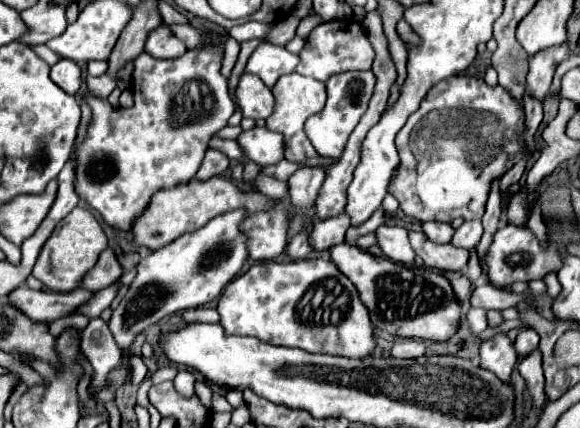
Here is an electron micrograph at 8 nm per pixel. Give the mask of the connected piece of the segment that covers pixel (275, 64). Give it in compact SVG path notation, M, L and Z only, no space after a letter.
M261 43L247 61L245 73L253 73L261 77L267 87L273 87L277 79L285 73L293 73L299 63L299 57L289 53L285 47L277 47L273 43Z

